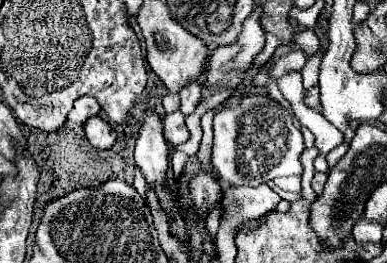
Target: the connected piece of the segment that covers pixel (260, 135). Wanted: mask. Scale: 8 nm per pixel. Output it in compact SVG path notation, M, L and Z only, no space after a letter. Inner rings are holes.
M251 94L241 98L237 108L219 110L213 118L213 132L213 166L221 176L221 182L227 186L259 186L277 176L301 176L303 172L303 164L299 160L305 150L301 130L293 124L293 116L267 94Z

